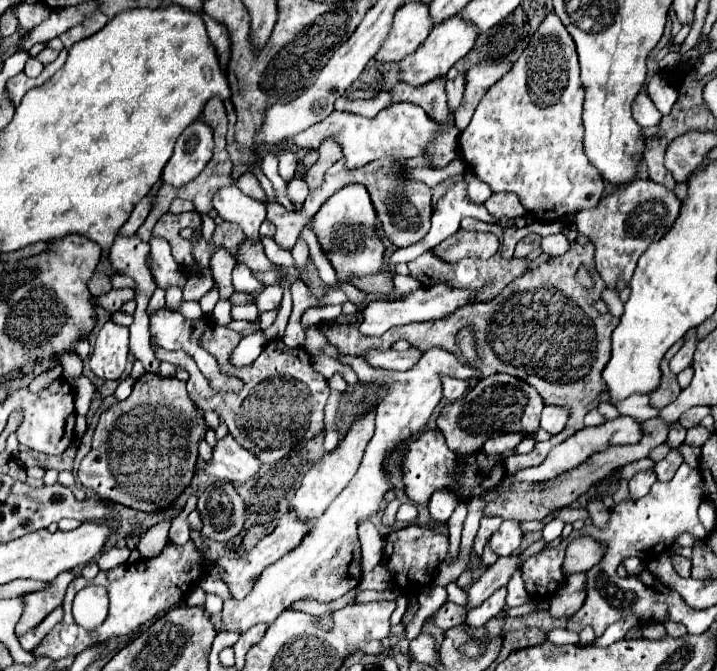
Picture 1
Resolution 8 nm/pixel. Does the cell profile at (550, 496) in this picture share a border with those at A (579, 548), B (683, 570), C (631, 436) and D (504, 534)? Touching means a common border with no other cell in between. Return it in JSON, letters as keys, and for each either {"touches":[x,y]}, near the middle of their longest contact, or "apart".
{"A":"apart","B":"apart","C":{"touches":[585,459]},"D":{"touches":[514,519]}}

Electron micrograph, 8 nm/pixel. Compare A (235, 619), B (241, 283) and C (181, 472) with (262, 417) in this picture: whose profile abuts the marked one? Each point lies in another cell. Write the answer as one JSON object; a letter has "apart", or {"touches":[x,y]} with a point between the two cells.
{"A":{"touches":[307,352]},"B":"apart","C":{"touches":[191,399]}}

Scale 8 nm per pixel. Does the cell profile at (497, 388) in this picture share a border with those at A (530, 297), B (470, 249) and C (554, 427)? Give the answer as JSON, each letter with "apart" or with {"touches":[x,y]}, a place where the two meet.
{"A":{"touches":[521,380]},"B":"apart","C":{"touches":[540,417]}}

